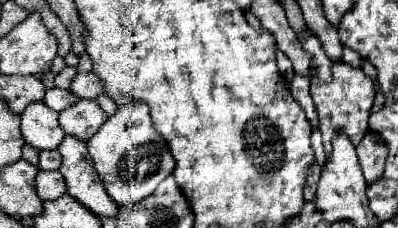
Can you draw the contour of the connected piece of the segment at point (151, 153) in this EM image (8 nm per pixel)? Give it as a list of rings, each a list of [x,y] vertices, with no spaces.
[[[128,103],[120,105],[118,111],[108,117],[108,121],[98,129],[98,133],[86,143],[98,171],[106,193],[120,205],[134,205],[144,197],[152,195],[162,179],[166,179],[176,163],[162,139],[152,125],[150,109],[146,103]]]

